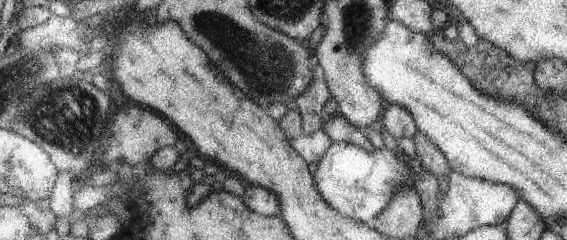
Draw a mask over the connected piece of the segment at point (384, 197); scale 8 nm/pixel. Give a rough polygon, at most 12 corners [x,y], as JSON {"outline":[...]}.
{"outline":[[334,142],[315,178],[331,208],[367,224],[400,188],[407,159]]}

